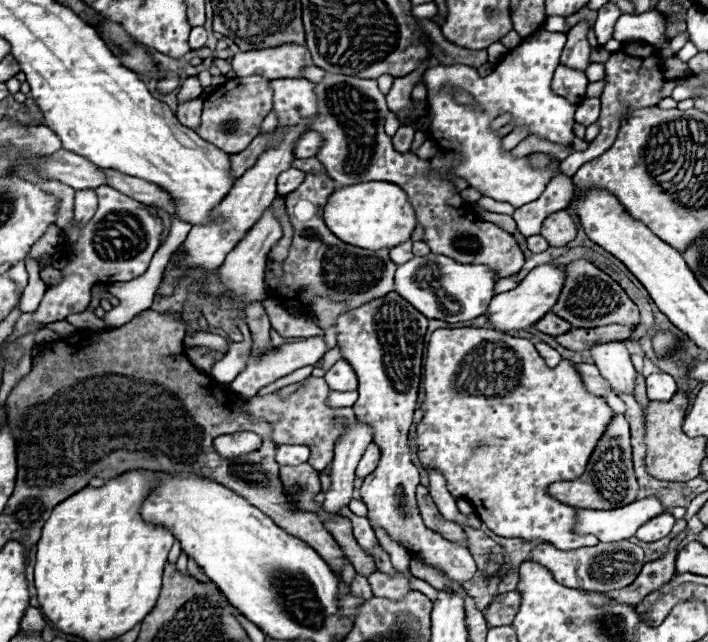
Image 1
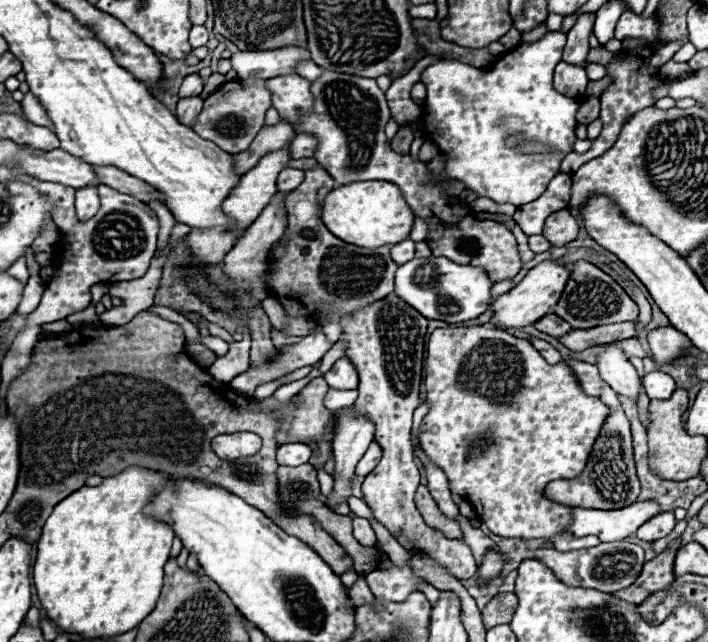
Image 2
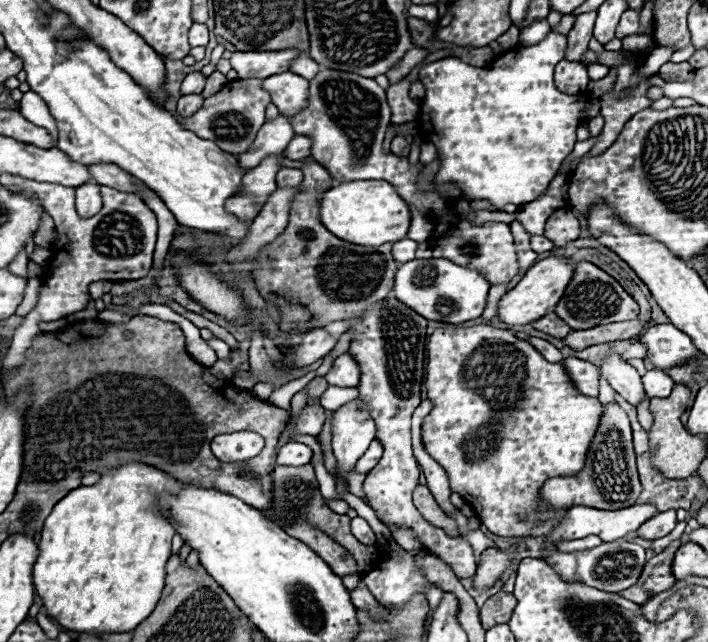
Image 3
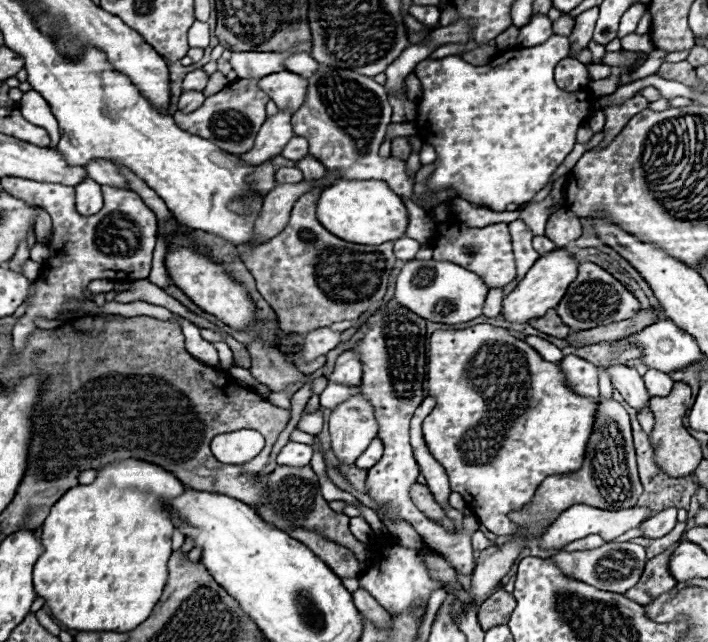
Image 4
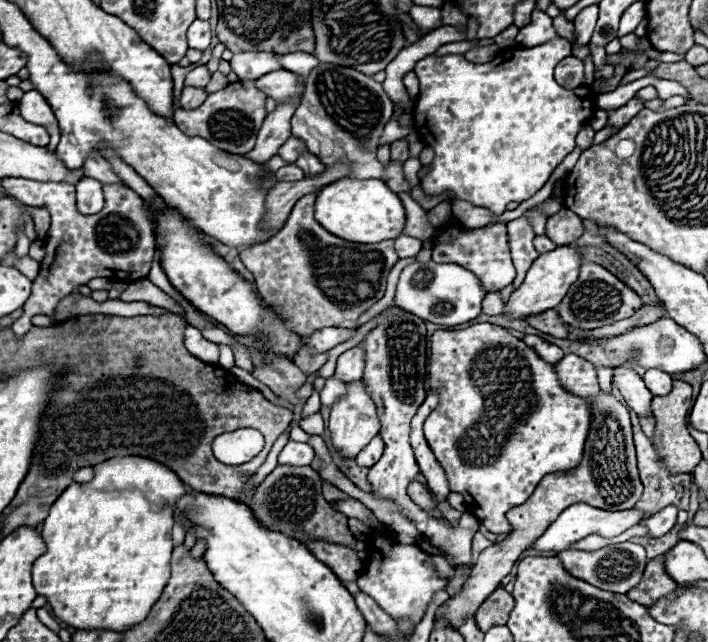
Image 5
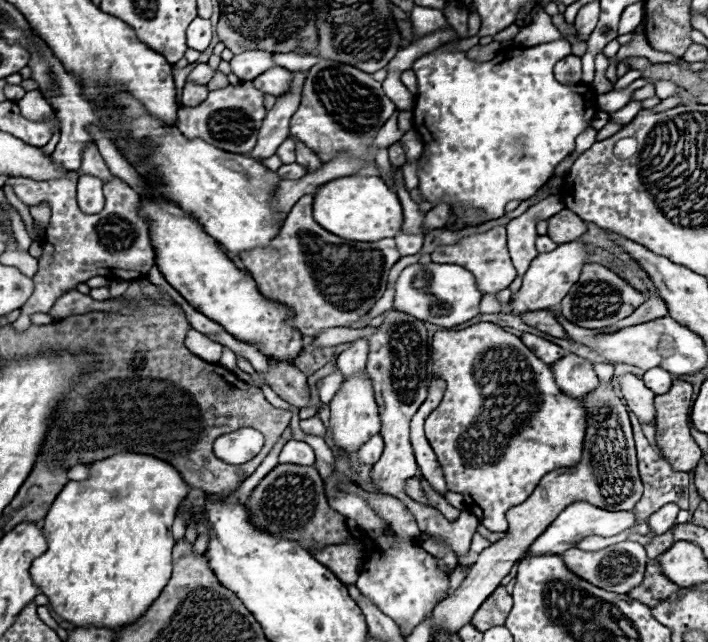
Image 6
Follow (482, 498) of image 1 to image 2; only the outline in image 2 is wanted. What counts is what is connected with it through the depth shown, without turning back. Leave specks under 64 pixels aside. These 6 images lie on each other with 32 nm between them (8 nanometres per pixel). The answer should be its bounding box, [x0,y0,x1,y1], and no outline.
[420,326,608,552]

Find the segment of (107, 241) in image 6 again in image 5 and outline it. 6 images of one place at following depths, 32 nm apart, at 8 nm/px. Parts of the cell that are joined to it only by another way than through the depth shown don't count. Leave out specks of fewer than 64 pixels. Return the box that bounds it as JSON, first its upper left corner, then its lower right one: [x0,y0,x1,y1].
[2,178,154,336]

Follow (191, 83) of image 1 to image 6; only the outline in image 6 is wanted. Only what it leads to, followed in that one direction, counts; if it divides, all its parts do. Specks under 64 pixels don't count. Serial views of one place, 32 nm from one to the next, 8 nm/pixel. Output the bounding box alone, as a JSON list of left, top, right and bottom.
[188,62,216,84]

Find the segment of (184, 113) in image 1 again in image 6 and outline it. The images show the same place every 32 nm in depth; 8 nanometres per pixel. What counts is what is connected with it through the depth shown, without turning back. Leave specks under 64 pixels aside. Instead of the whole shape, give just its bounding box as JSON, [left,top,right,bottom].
[180,82,208,106]

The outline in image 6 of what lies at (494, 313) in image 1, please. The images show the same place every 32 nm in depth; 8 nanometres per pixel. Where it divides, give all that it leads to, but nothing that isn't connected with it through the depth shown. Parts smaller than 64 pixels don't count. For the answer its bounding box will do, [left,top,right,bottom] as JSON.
[512,240,590,314]

